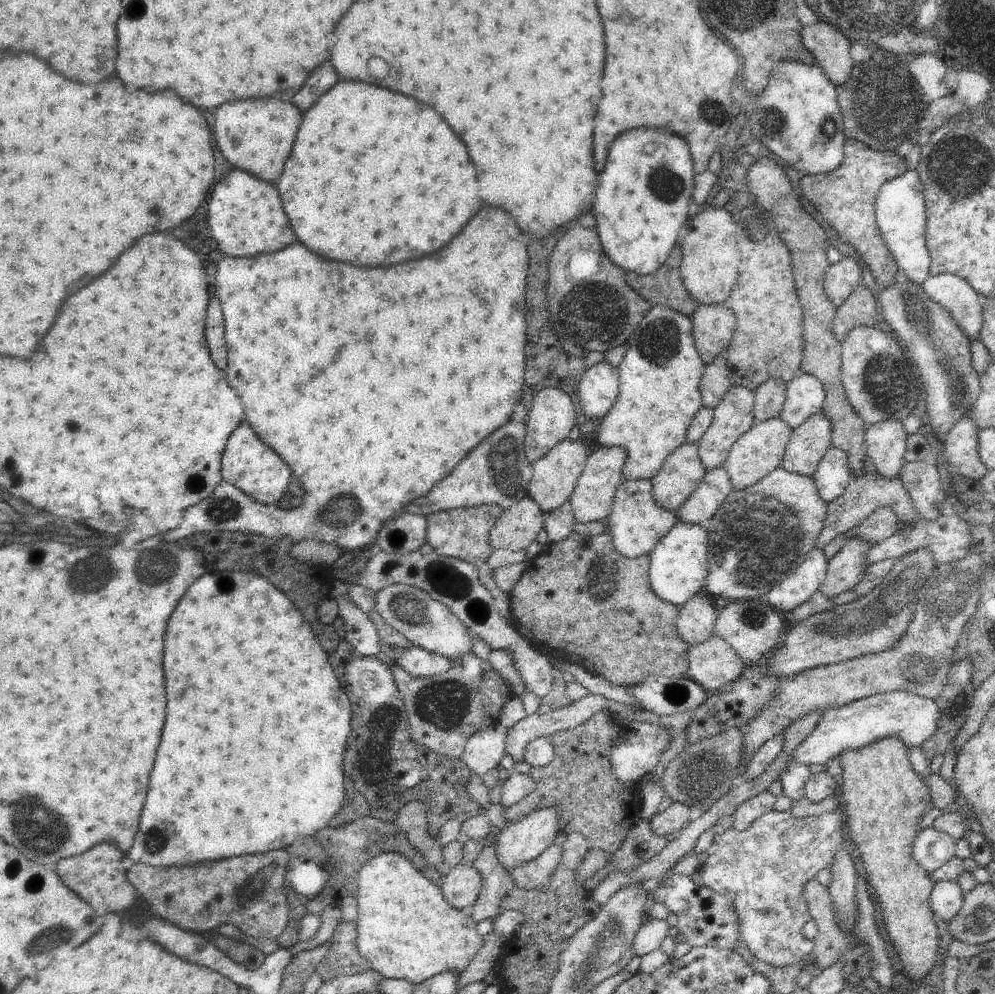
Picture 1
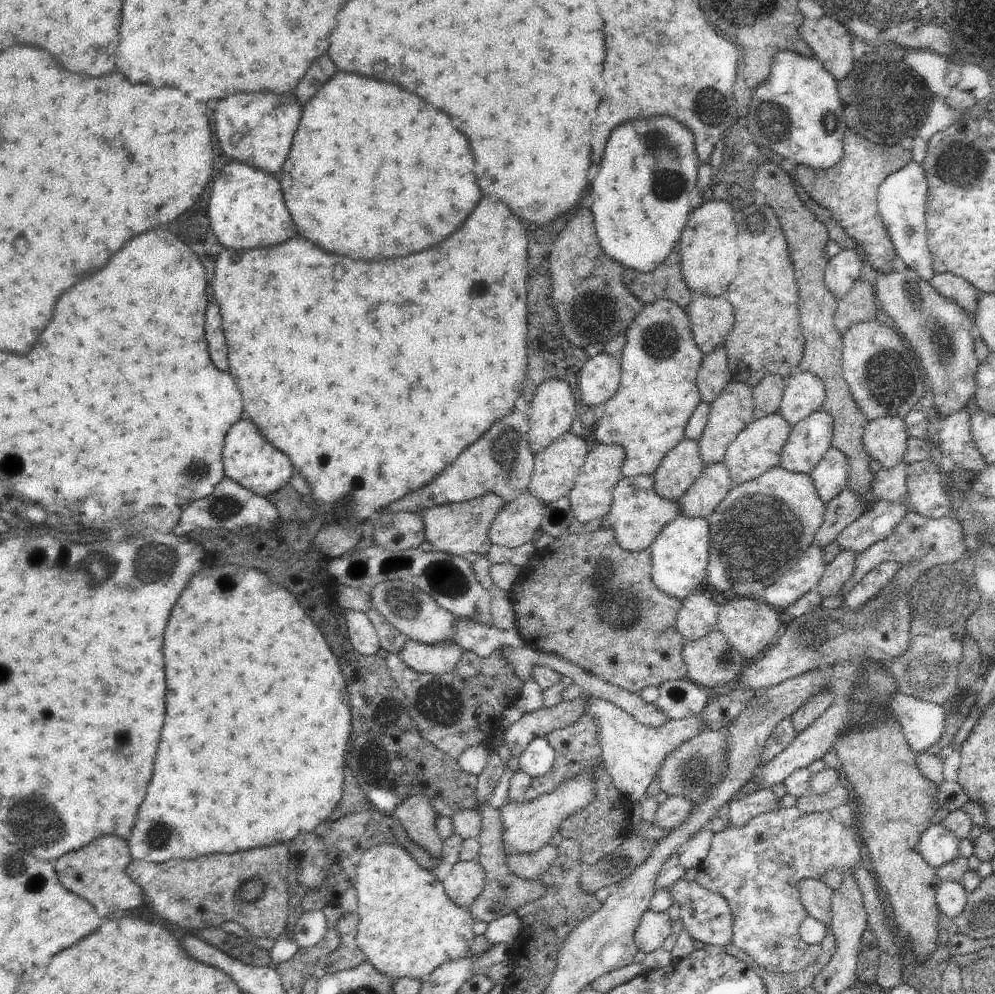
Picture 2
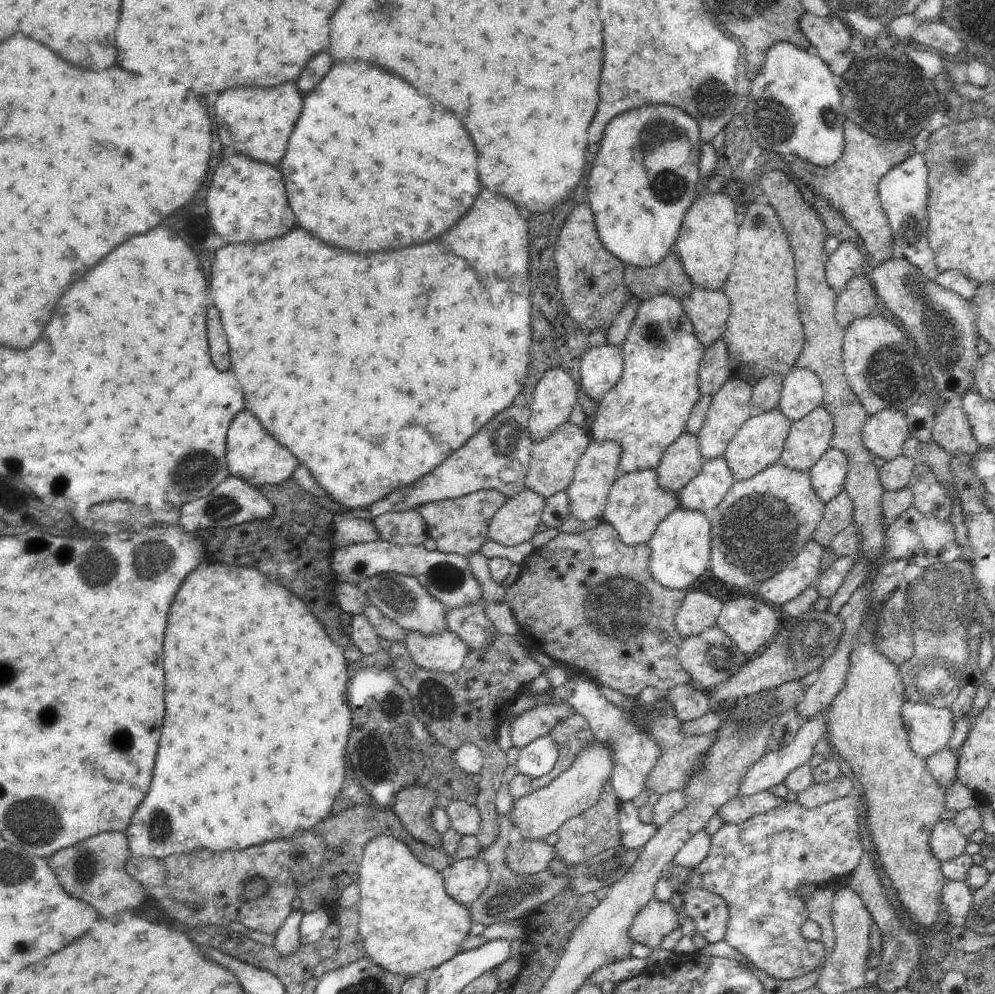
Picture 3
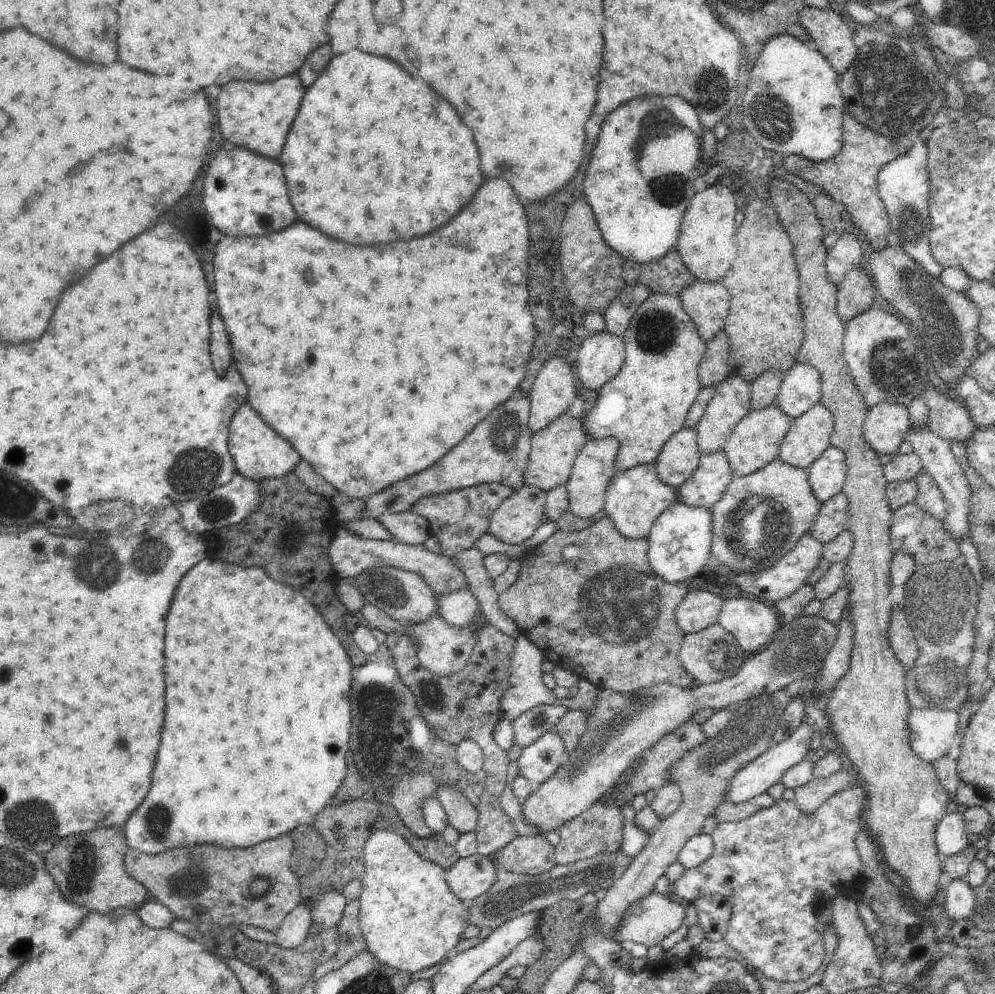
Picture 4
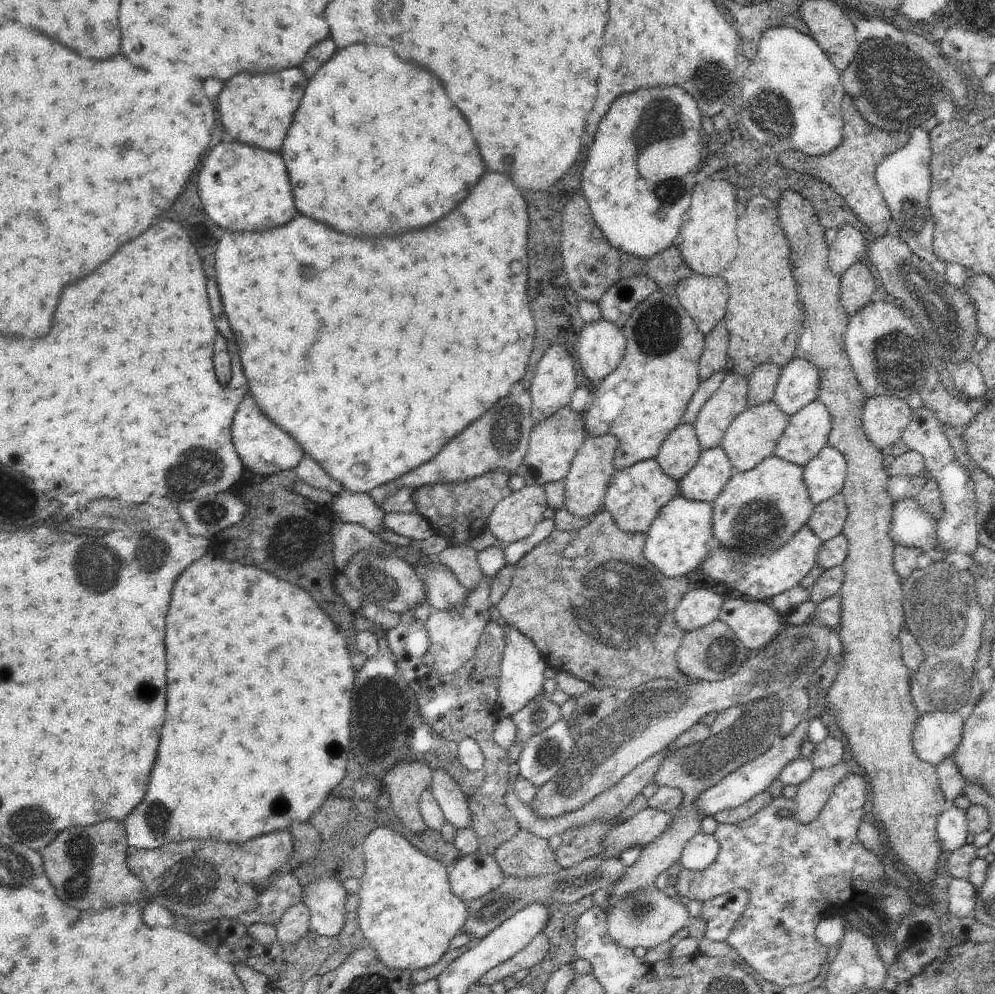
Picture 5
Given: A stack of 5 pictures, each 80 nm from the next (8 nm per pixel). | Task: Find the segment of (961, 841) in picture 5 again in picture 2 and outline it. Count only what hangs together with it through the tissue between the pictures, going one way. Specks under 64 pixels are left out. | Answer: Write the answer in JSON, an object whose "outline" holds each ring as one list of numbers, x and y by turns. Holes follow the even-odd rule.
{"outline":[[936,823,921,834,917,849,922,858,937,869,959,856,960,841,954,831]]}

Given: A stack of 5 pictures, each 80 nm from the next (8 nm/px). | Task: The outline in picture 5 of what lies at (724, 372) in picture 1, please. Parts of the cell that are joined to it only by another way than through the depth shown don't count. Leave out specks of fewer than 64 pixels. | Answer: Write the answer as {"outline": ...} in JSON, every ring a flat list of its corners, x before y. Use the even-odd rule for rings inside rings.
{"outline":[[725,321,705,338,705,347,699,362,699,379,705,381,714,373,725,371,727,352,729,349,729,332]]}

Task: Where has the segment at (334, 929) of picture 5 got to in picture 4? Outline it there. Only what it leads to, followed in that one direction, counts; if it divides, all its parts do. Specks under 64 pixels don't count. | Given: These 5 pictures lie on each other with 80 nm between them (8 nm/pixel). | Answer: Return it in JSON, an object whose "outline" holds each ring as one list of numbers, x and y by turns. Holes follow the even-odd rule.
{"outline":[[329,889,322,896,315,895,315,900,317,905,311,909,312,923,320,925,323,930,337,928,347,903,342,892]]}

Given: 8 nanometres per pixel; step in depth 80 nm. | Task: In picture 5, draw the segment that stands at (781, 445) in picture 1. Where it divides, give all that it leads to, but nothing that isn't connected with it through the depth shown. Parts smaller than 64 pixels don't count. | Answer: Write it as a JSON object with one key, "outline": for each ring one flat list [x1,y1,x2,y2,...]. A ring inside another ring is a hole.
{"outline":[[773,400,755,407,748,407,738,416,730,424,720,445,730,459,735,472,748,472,774,455,778,441,781,439,784,429,788,426,790,417,791,415,782,412]]}

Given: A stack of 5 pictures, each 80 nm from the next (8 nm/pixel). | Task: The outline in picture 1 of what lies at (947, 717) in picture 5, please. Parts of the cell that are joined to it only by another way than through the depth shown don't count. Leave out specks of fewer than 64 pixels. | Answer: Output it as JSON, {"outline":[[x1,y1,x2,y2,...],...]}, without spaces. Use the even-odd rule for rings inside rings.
{"outline":[[904,691,877,693,870,697,856,700,856,702,851,704,846,704,839,708,830,708,826,711,816,728,808,734,808,738,802,740,802,744,794,750,792,760,790,760,788,766,792,766,792,764,804,764,806,766,811,764,826,765,828,760,836,758,836,756,840,757,844,750,860,750,860,748,864,748,864,746,868,746,868,744,888,736,898,736,898,738,902,738,902,742,906,744,906,747,916,748,922,746,928,738,932,738,932,734,938,728,938,720,940,720,940,710,938,710,938,704,936,704,934,699]]}

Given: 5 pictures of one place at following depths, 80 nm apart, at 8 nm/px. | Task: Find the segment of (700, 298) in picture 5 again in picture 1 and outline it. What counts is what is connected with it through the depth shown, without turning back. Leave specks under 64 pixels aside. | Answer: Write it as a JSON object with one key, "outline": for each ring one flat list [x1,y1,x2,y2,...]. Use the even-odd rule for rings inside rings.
{"outline":[[699,304,692,320,696,348,707,365,729,347,736,330,736,316,724,304]]}

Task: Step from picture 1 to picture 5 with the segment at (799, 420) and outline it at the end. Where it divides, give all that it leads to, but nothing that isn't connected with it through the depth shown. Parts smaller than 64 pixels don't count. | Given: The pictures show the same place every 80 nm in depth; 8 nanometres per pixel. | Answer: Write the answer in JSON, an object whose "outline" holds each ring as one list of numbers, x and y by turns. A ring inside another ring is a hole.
{"outline":[[798,357,783,367,773,392,773,401,787,415,793,415,817,400,821,372,813,362]]}

